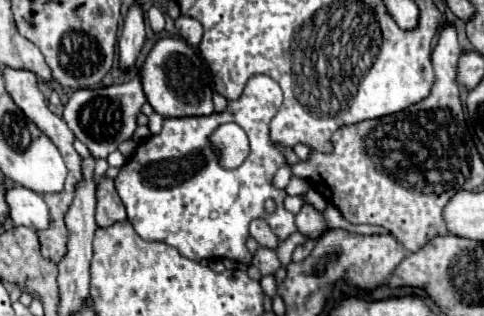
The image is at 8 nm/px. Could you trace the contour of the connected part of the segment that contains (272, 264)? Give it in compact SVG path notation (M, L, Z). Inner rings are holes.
M258 247L252 265L258 267L262 275L274 275L280 269L280 261L276 257L276 251L268 249L268 247Z

